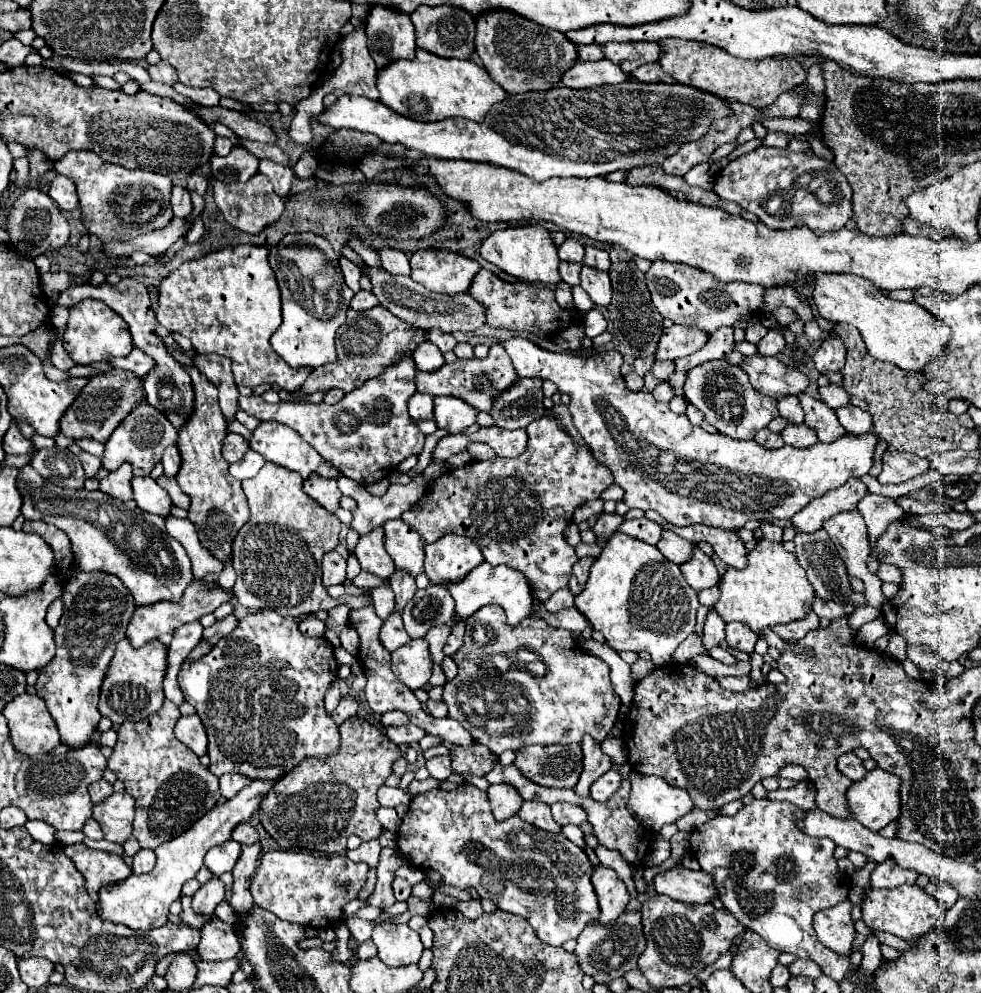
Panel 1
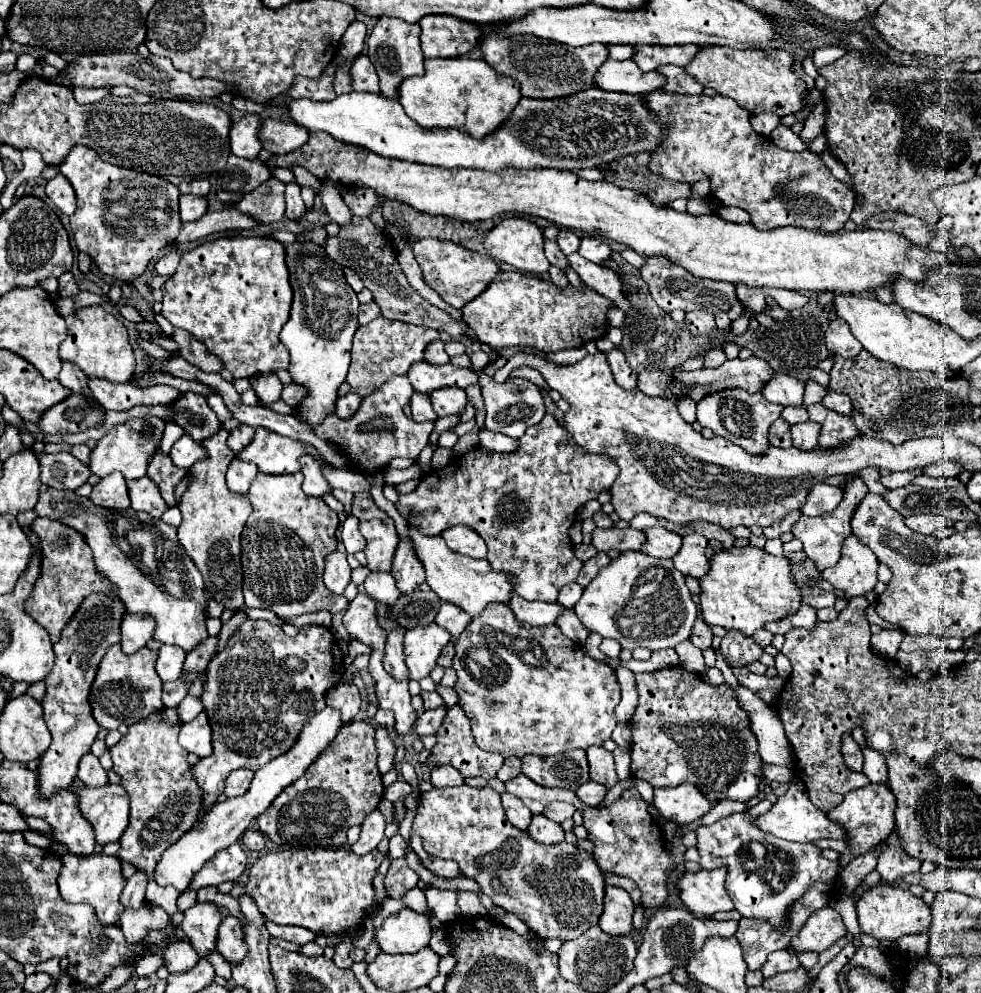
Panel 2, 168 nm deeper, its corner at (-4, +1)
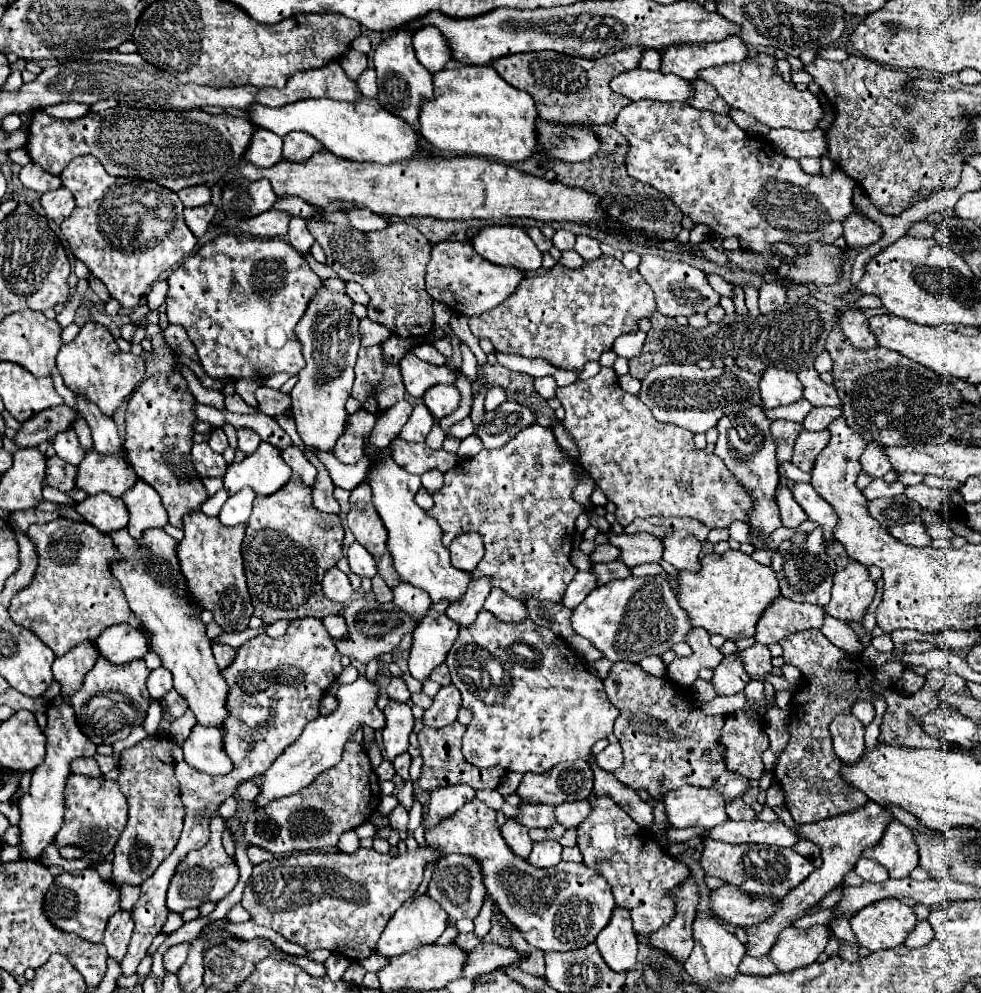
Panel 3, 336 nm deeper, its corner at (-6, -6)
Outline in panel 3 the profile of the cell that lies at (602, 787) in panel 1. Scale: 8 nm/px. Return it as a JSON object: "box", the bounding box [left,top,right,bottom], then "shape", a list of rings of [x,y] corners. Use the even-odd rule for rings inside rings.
{"box":[555,801,591,829],"shape":[[[573,801],[573,803],[563,803],[555,807],[555,819],[565,829],[579,825],[589,813],[591,813],[591,805],[587,801]]]}

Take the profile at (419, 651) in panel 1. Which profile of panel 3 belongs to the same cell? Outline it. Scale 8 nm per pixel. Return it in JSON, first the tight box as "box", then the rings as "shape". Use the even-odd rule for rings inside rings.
{"box":[409,609,459,681],"shape":[[[431,609],[413,633],[413,647],[409,653],[409,673],[417,681],[425,681],[429,673],[439,667],[453,641],[457,639],[459,625],[451,621],[445,613]]]}

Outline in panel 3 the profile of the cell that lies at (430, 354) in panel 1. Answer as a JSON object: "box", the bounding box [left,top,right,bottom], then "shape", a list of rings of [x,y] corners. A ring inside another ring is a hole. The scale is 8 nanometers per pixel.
{"box":[413,343,445,365],"shape":[[[419,343],[419,345],[413,349],[413,353],[415,353],[419,359],[427,361],[427,363],[445,365],[445,357],[443,357],[431,343]]]}

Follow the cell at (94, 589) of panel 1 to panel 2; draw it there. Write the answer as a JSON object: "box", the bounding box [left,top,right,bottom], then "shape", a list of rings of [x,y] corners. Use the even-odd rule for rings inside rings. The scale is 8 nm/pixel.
{"box":[39,592,127,798],"shape":[[[93,592],[83,598],[65,632],[61,632],[59,642],[53,644],[55,666],[43,680],[47,692],[41,702],[47,728],[53,736],[53,742],[41,756],[39,764],[39,790],[45,798],[73,782],[73,778],[77,776],[79,760],[89,752],[93,740],[97,738],[99,728],[93,718],[93,708],[89,706],[89,690],[93,686],[97,666],[105,656],[105,650],[121,642],[121,618],[125,616],[125,612],[127,610],[119,596],[111,592]]]}

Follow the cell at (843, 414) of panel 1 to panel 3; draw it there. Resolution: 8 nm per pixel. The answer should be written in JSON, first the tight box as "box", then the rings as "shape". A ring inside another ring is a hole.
{"box":[799,367,841,407],"shape":[[[811,367],[811,369],[799,369],[799,381],[803,383],[805,391],[803,391],[803,397],[813,405],[813,407],[825,407],[825,405],[831,405],[831,407],[841,407],[841,401],[835,393],[835,387],[833,385],[827,385],[821,381],[819,373]]]}

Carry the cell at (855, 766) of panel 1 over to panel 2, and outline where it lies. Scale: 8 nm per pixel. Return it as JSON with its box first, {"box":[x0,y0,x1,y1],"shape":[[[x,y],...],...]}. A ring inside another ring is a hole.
{"box":[841,734,863,772],"shape":[[[845,734],[841,752],[843,752],[845,766],[851,768],[853,772],[861,772],[861,768],[863,768],[863,752],[861,752],[861,748],[857,746],[857,742],[851,738],[851,734]]]}

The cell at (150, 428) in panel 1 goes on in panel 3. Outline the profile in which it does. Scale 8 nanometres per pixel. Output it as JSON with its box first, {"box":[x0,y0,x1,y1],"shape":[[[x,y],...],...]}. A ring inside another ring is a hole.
{"box":[75,451,137,497],"shape":[[[97,451],[87,453],[77,469],[75,487],[87,495],[109,493],[111,497],[121,497],[137,481],[137,475],[125,459],[105,457]]]}

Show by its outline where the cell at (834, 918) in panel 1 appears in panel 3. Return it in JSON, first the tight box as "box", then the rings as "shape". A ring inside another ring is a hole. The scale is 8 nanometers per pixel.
{"box":[767,925,827,973],"shape":[[[791,925],[779,933],[775,947],[771,947],[771,953],[767,953],[767,957],[771,957],[779,973],[795,971],[817,961],[819,953],[827,945],[827,939],[827,925],[815,925],[811,929],[797,929]]]}

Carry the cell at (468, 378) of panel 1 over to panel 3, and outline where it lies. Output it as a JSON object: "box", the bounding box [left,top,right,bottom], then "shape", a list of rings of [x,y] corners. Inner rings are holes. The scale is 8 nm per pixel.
{"box":[399,353,455,397],"shape":[[[409,353],[407,357],[403,357],[399,361],[399,369],[401,369],[403,385],[405,385],[407,393],[411,393],[413,397],[423,397],[423,393],[433,385],[439,385],[439,383],[451,385],[455,381],[453,369],[449,369],[445,365],[435,367],[431,363],[421,361],[413,353]]]}

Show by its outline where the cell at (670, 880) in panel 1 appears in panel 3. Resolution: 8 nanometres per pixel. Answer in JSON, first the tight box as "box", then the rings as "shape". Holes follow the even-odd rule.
{"box":[711,885,779,927],"shape":[[[723,885],[717,891],[711,891],[711,909],[729,925],[751,927],[765,921],[775,913],[779,901],[759,901],[759,897],[747,897],[735,885]]]}

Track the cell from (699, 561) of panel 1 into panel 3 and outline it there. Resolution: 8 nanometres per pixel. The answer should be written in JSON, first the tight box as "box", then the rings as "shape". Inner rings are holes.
{"box":[661,529,701,571],"shape":[[[679,529],[679,531],[663,537],[661,543],[663,543],[663,559],[667,563],[671,563],[675,569],[699,571],[701,543],[691,533]]]}

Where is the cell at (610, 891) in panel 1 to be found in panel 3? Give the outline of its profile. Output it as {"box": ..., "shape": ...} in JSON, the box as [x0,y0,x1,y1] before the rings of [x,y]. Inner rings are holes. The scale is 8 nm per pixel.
{"box":[597,907,637,973],"shape":[[[617,907],[613,911],[613,917],[609,925],[603,927],[603,931],[597,935],[597,947],[607,961],[609,969],[615,973],[627,973],[635,967],[637,957],[637,937],[631,931],[631,917],[627,909]]]}

